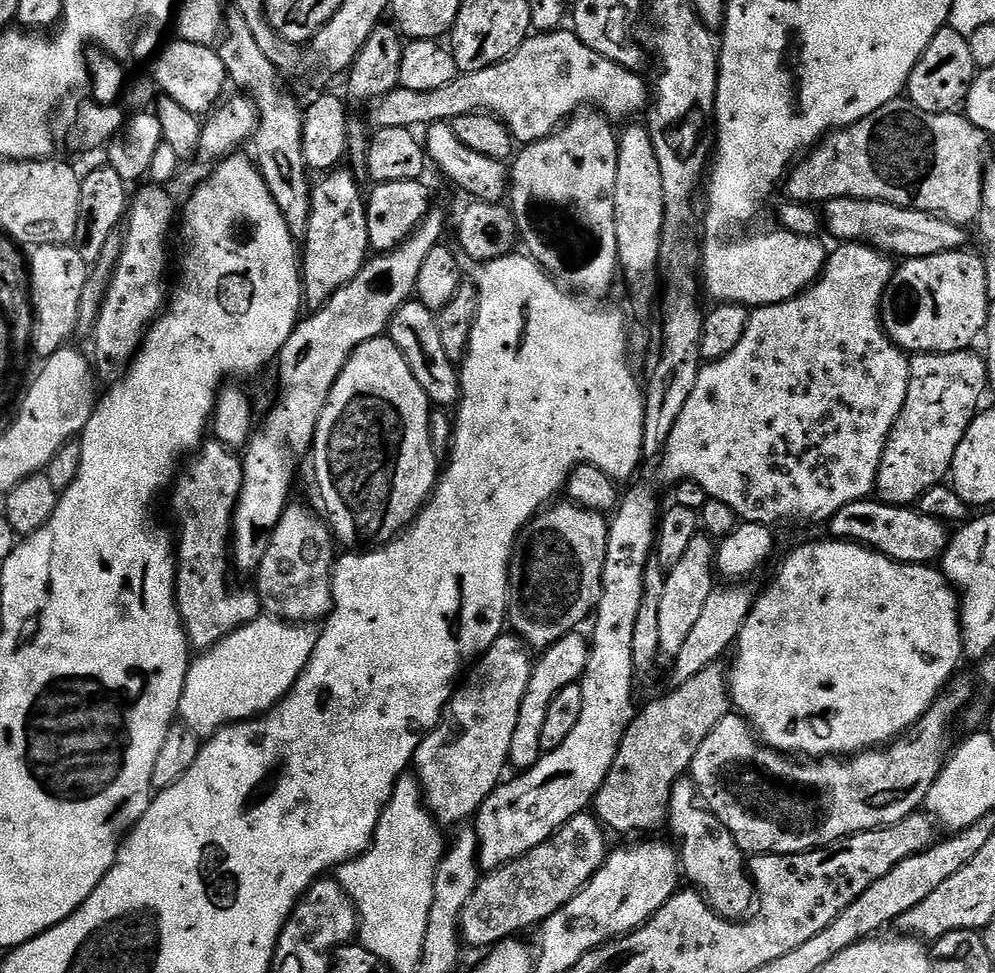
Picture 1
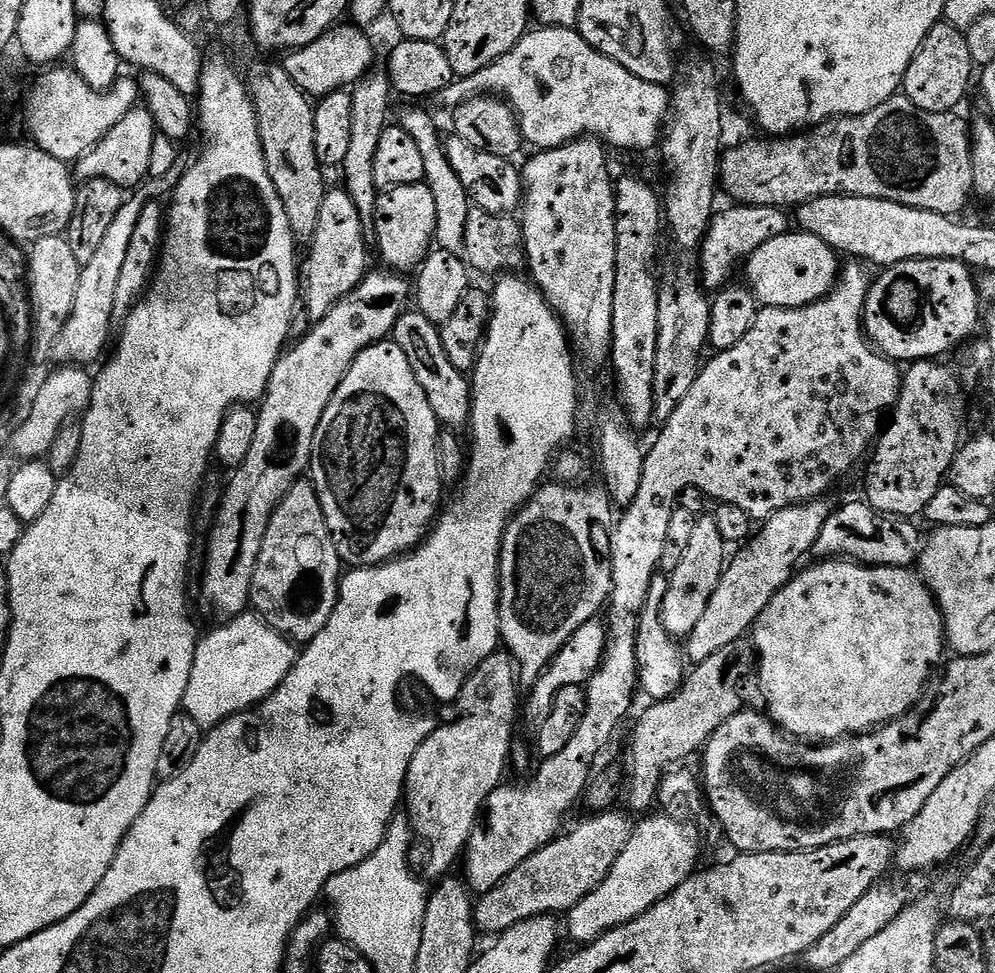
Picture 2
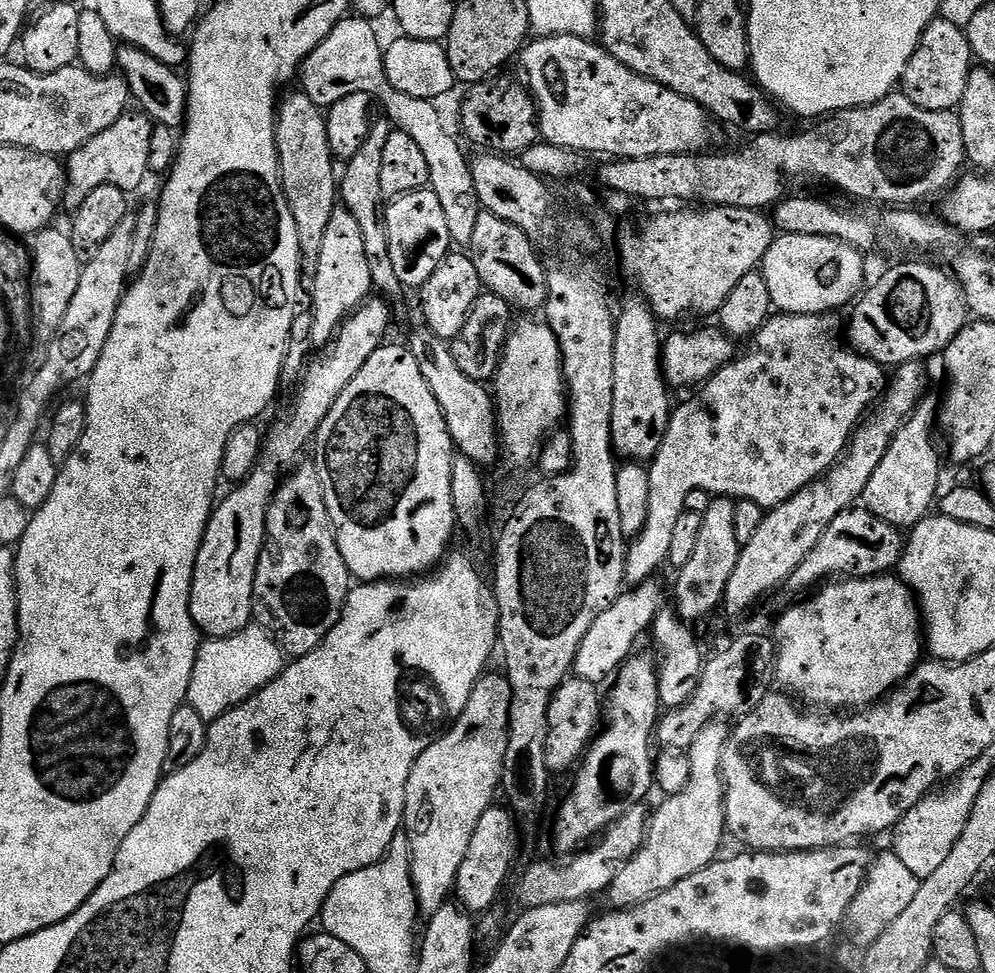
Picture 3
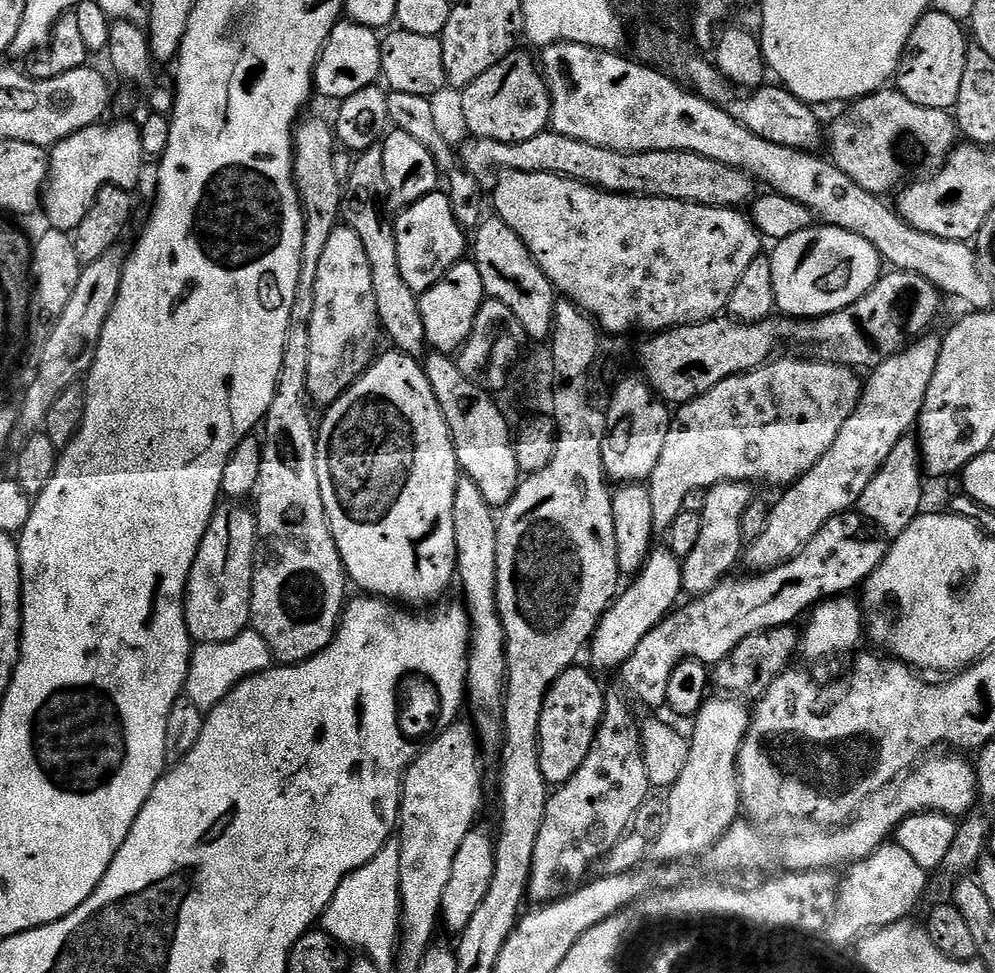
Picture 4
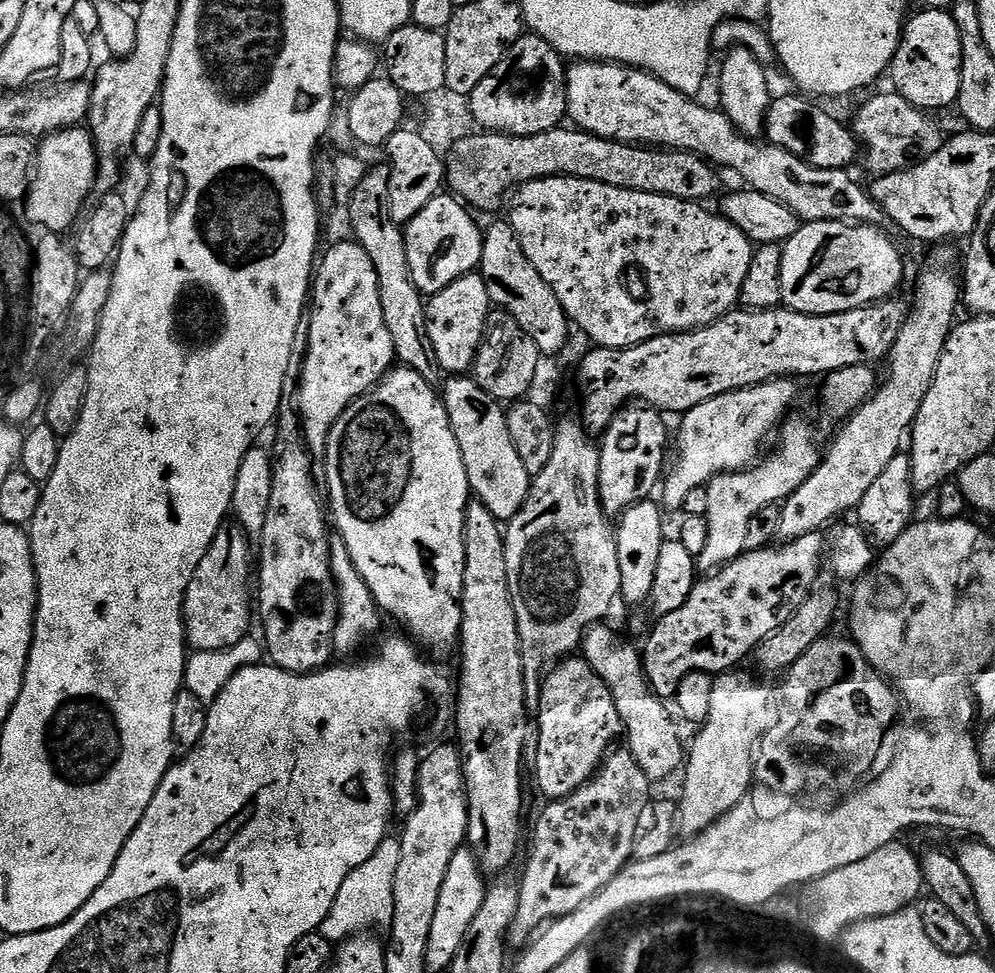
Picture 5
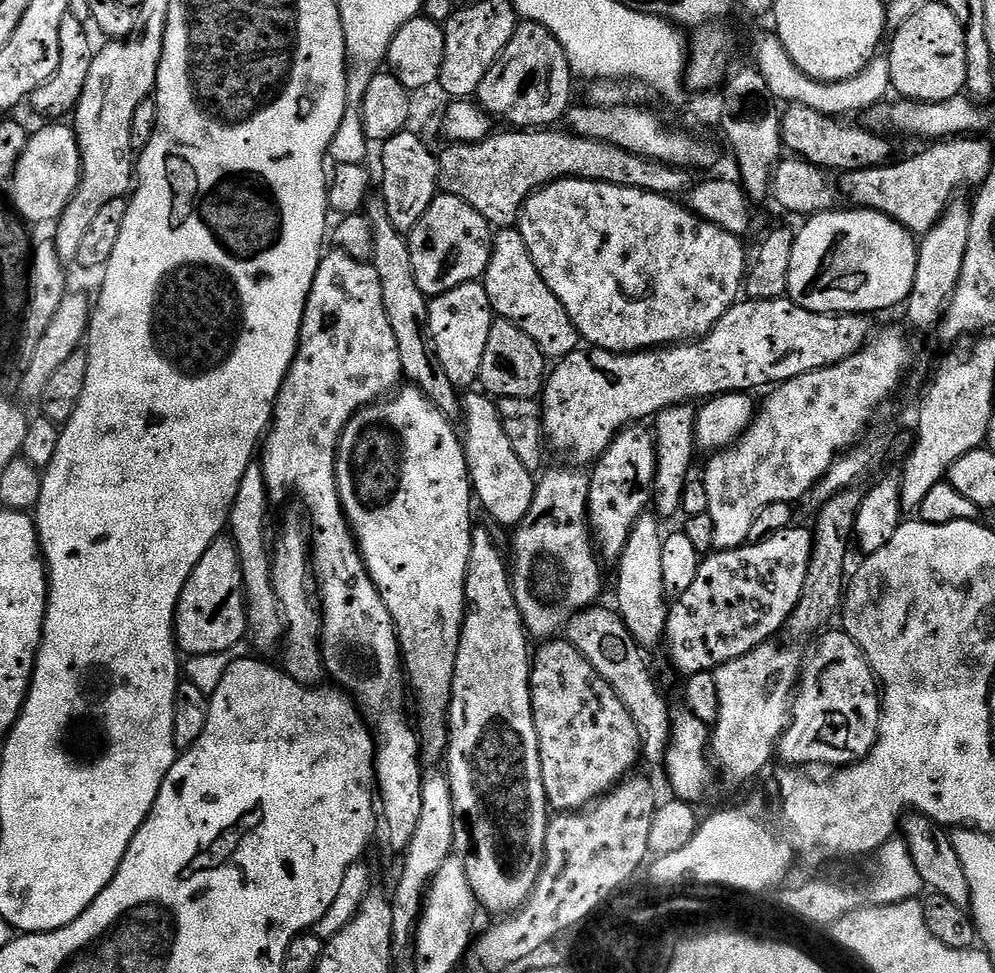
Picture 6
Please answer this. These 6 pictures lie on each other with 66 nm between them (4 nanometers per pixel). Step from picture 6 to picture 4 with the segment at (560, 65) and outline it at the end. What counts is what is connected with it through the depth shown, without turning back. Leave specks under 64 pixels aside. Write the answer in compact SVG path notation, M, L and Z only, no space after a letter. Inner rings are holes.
M513 50L506 58L502 58L502 62L490 66L490 70L482 74L482 78L470 82L470 86L461 91L461 108L466 114L466 126L475 139L513 144L538 138L538 134L549 131L552 123L552 95L537 57L520 51Z

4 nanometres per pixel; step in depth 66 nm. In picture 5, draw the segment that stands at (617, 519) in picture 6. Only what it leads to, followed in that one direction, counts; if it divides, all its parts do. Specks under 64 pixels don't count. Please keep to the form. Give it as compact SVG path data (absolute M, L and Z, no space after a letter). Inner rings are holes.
M628 406L612 419L608 429L602 433L598 444L598 490L604 513L610 518L618 518L632 504L649 499L655 488L657 491L666 472L664 455L670 452L670 432L668 436L668 424L663 419L667 420L651 406Z

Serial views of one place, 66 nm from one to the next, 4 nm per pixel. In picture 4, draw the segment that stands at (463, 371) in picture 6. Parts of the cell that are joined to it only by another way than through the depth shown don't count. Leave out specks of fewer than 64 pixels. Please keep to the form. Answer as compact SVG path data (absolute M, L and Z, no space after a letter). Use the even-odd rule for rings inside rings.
M471 259L459 260L434 286L419 293L422 326L426 326L428 348L432 352L459 353L474 330L474 320L486 299L482 286L482 274Z

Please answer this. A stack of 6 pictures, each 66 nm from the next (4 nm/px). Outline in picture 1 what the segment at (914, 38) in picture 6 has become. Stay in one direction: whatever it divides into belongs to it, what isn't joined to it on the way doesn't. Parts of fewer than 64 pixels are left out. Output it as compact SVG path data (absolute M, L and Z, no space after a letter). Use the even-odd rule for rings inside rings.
M946 26L934 34L930 46L926 46L922 58L914 66L908 79L906 96L914 106L918 106L918 110L926 110L930 114L954 112L967 100L968 91L977 75L978 69L970 54L968 37Z

